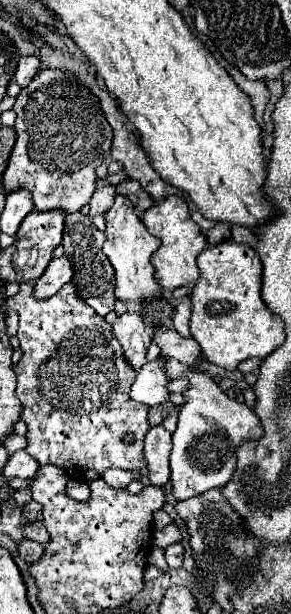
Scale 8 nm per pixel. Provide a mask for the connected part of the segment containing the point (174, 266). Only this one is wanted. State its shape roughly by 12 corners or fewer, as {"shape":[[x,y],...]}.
{"shape":[[180,196],[144,212],[160,238],[152,256],[158,284],[172,292],[200,278],[206,248]]}

